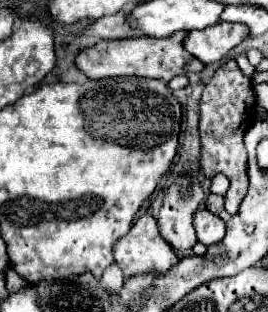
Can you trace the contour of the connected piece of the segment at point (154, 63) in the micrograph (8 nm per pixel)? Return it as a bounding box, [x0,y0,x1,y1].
[75,33,203,81]

